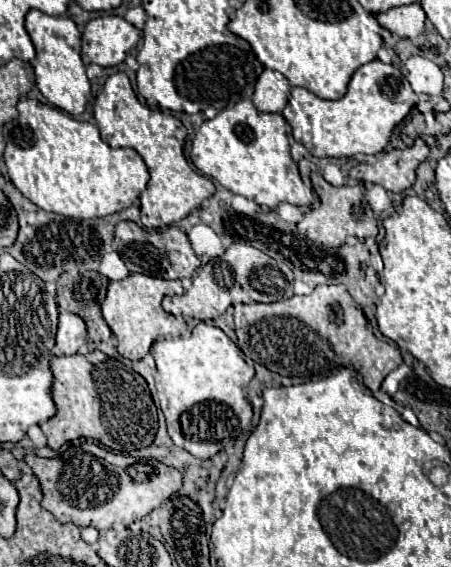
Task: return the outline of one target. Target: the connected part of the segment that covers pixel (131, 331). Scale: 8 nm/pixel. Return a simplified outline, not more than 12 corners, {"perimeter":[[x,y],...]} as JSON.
{"perimeter":[[130,274],[110,282],[102,316],[128,360],[176,328],[162,298],[180,280]]}

